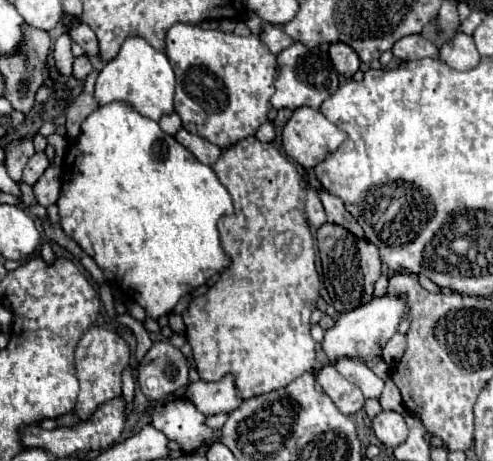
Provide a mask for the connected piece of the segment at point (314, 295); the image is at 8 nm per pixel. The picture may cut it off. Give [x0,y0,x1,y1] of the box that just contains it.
[182,137,320,399]

